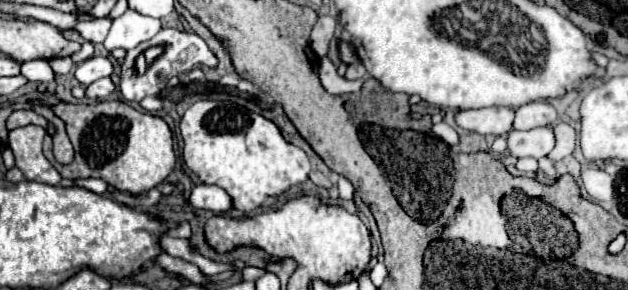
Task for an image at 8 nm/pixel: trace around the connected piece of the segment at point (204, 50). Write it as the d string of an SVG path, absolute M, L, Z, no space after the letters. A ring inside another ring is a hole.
M162 28L152 40L136 46L134 50L128 50L126 60L122 64L122 76L120 76L120 90L122 96L126 100L134 100L140 102L146 96L154 96L160 94L166 86L166 82L182 72L190 72L194 68L218 68L218 58L214 56L214 52L208 48L208 44L198 36L198 34L190 34L190 32L180 32L176 28ZM150 46L164 46L164 52L152 62L152 66L144 64L142 54L150 48Z

